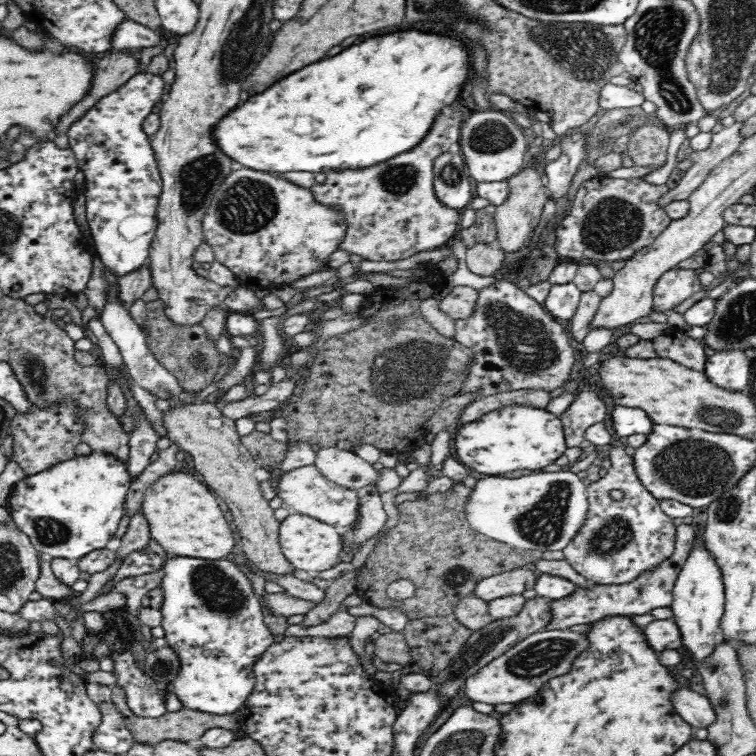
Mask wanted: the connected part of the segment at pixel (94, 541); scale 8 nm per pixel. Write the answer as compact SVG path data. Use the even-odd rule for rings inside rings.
M104 452L80 454L17 482L13 486L14 498L10 504L12 517L43 557L78 560L93 550L104 548L106 542L116 534L118 524L124 516L126 493L129 492L132 483L133 478L128 471L128 465L122 459Z

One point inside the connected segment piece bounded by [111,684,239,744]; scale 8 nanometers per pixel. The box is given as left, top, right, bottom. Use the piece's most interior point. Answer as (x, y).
(188, 725)

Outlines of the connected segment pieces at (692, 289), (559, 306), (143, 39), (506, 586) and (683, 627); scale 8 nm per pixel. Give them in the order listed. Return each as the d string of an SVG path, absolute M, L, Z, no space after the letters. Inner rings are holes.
M679 267L667 270L653 286L653 310L670 313L698 292L702 284L695 271Z
M574 282L552 285L543 306L556 319L567 324L578 310L581 293Z
M126 18L122 19L114 29L113 37L110 39L111 50L117 53L125 48L156 46L165 43L164 38L165 35L157 34L156 30Z
M517 567L508 572L490 575L480 579L475 586L473 596L486 602L511 594L520 594L534 588L538 572Z
M702 532L695 536L689 557L682 565L679 576L673 586L673 608L674 621L682 633L683 645L691 653L691 665L699 663L703 658L709 656L717 644L720 633L720 624L725 608L724 578L722 569L710 553L710 549L704 543Z

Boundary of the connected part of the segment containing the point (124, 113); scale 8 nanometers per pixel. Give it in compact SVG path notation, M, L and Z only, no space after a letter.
M150 72L135 74L114 92L100 98L65 132L78 170L84 174L81 192L85 196L86 218L91 232L89 240L94 242L96 254L104 266L118 277L138 270L147 262L158 226L157 210L158 200L162 196L162 177L154 149L142 124L150 114L154 114L154 108L162 104L167 91L168 86L164 83L162 75Z

